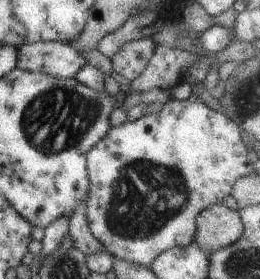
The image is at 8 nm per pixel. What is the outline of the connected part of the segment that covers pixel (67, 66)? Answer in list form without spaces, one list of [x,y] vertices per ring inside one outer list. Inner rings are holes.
[[[34,42],[18,49],[18,69],[52,77],[73,79],[79,73],[79,69],[87,64],[85,55],[75,51],[68,42]]]

